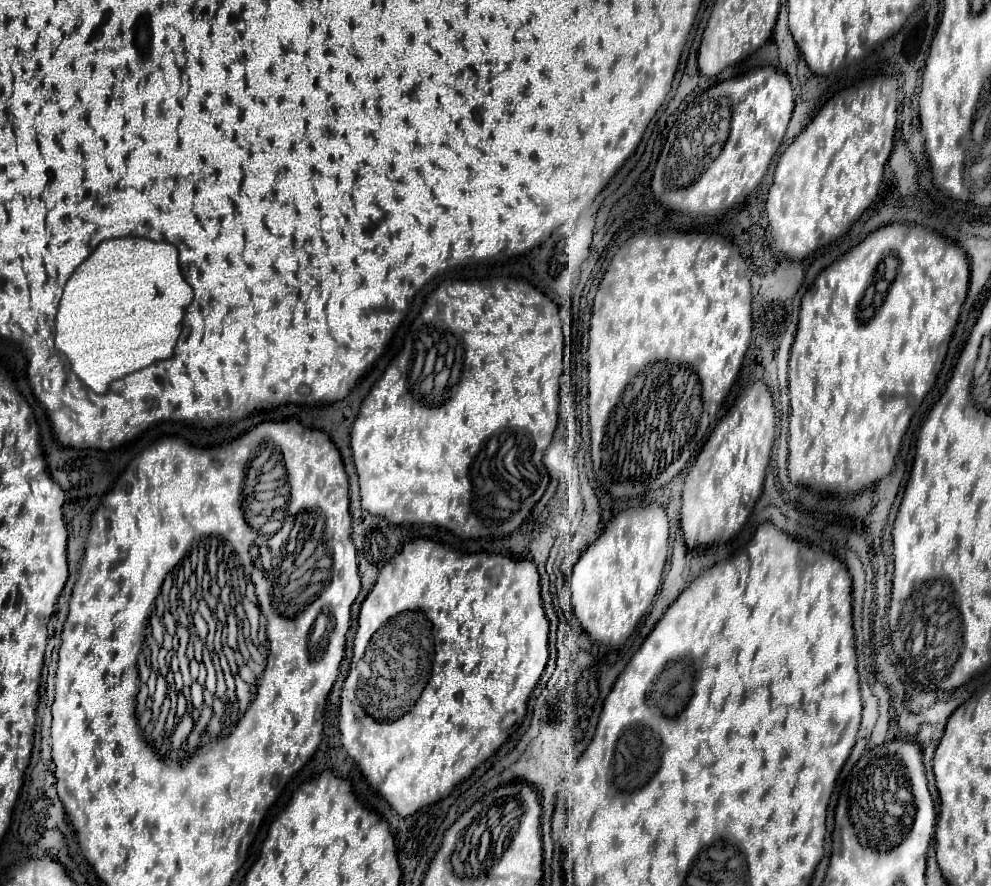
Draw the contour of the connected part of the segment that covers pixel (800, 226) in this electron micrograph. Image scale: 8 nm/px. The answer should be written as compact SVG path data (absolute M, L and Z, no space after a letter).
M876 76L830 98L806 130L780 156L774 182L766 198L766 216L776 248L790 260L802 260L818 248L838 240L862 216L878 194L884 166L890 158L896 132L898 86L892 76Z

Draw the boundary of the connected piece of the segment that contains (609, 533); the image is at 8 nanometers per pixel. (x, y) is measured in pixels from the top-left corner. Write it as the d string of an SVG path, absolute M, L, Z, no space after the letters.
M660 504L628 508L608 522L572 572L574 616L592 640L604 646L620 646L630 638L660 588L666 552L668 516Z

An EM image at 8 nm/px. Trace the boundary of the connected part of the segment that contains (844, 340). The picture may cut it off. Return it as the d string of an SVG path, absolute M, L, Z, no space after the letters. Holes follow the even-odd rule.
M896 222L878 228L862 244L854 246L848 254L844 254L840 260L836 260L834 264L830 264L828 268L824 268L818 274L812 288L802 298L800 322L798 322L796 338L794 338L792 352L790 352L790 366L788 366L788 376L790 376L788 388L790 388L790 406L792 406L790 432L788 432L788 474L794 484L814 488L818 492L830 492L830 494L844 498L846 494L864 492L866 488L870 488L872 484L876 484L878 480L882 480L884 476L888 476L892 472L894 460L896 460L900 446L902 446L902 436L906 434L914 412L922 404L922 398L930 392L930 388L936 382L936 376L942 368L950 338L954 334L962 304L968 294L968 282L970 282L970 262L968 262L966 252L962 252L960 246L946 242L946 238L942 238L934 230L926 232L920 226L910 228L906 224L896 224ZM876 274L880 274L882 280L876 280ZM870 286L874 286L878 296L882 298L880 306L862 306L862 296Z

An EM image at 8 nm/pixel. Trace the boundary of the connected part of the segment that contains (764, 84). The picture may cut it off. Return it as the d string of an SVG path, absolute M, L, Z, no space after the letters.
M770 66L756 68L740 78L724 80L702 92L680 112L676 124L668 134L652 176L652 194L662 206L694 216L714 216L734 204L746 202L754 188L764 180L768 166L778 146L782 144L792 108L794 92L788 76Z

